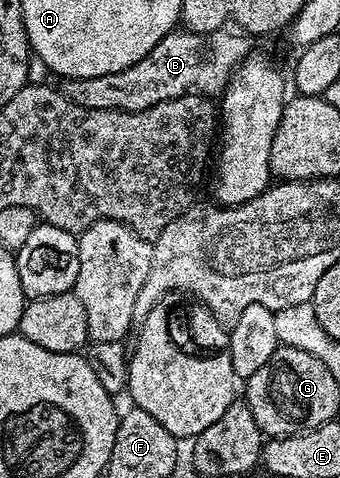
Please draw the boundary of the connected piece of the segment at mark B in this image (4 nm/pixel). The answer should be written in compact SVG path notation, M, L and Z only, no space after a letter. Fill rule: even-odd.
M227 28L216 33L173 31L166 34L145 57L138 59L134 67L126 67L126 71L98 75L94 79L64 79L59 82L58 88L66 99L78 103L78 107L120 109L124 113L137 113L193 91L220 95L250 52L249 38L243 32L228 32Z

